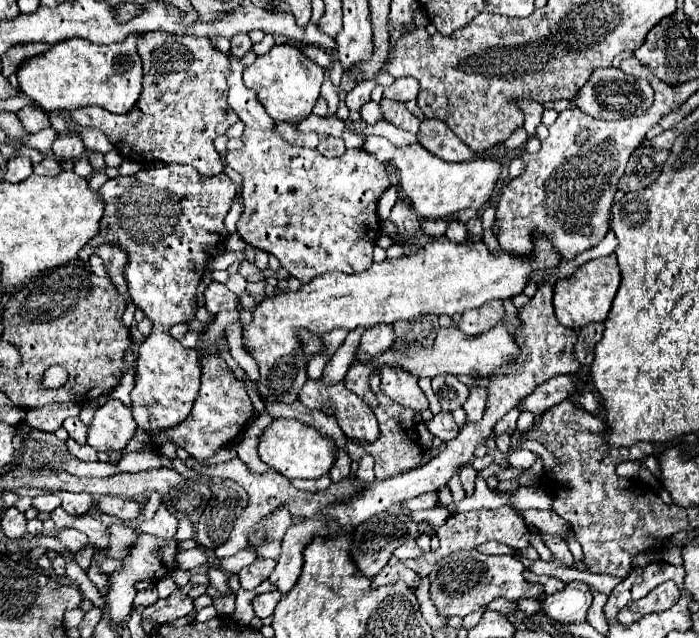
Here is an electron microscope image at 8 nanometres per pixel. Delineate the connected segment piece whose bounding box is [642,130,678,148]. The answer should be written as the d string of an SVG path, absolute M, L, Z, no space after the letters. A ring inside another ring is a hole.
M666 130L666 132L662 132L660 136L656 136L656 138L652 138L652 140L644 140L642 144L654 146L654 148L672 148L676 136L678 136L676 130Z

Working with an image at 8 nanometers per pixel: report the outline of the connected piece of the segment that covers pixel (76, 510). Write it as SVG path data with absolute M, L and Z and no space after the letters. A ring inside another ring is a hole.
M54 492L62 498L62 508L68 512L68 514L86 514L90 510L96 508L96 498L82 492L82 494L74 494L74 492Z

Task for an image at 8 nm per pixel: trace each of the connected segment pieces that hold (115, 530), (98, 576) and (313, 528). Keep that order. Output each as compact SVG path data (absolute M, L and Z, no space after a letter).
M112 524L108 528L108 538L110 538L110 546L104 550L106 556L110 558L120 558L122 554L126 554L126 546L130 546L130 542L134 542L134 538L138 536L136 530L122 526L122 524Z
M90 568L88 570L88 578L96 584L96 588L100 590L100 594L106 596L106 574L102 574L98 568Z
M318 518L300 520L288 528L282 540L282 552L278 556L278 564L268 578L280 592L286 594L296 584L302 570L302 550L316 534L328 534L324 522Z

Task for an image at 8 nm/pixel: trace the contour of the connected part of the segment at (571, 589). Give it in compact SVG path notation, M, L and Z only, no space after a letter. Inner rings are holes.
M568 582L560 592L546 596L542 606L544 612L558 622L586 622L588 608L592 606L590 586L584 582Z

